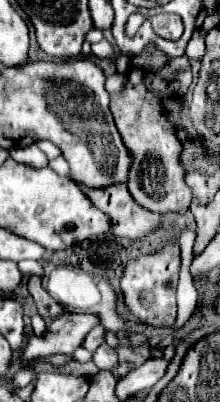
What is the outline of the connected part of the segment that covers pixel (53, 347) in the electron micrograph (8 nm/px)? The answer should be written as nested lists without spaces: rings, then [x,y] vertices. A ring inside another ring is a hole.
[[[61,314],[49,322],[45,338],[29,338],[23,350],[23,360],[27,362],[51,354],[73,354],[97,324],[101,324],[97,314]]]

